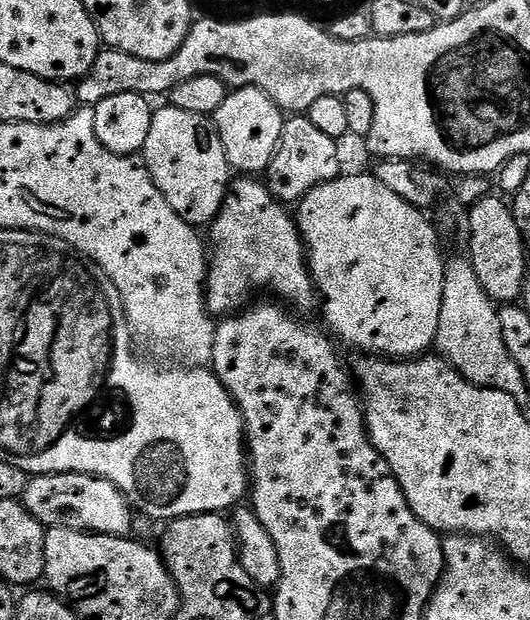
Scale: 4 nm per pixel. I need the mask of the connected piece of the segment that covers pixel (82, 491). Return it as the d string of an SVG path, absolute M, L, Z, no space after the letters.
M40 473L27 482L22 503L44 527L64 525L83 533L103 533L107 537L131 537L136 510L112 481L89 473Z

